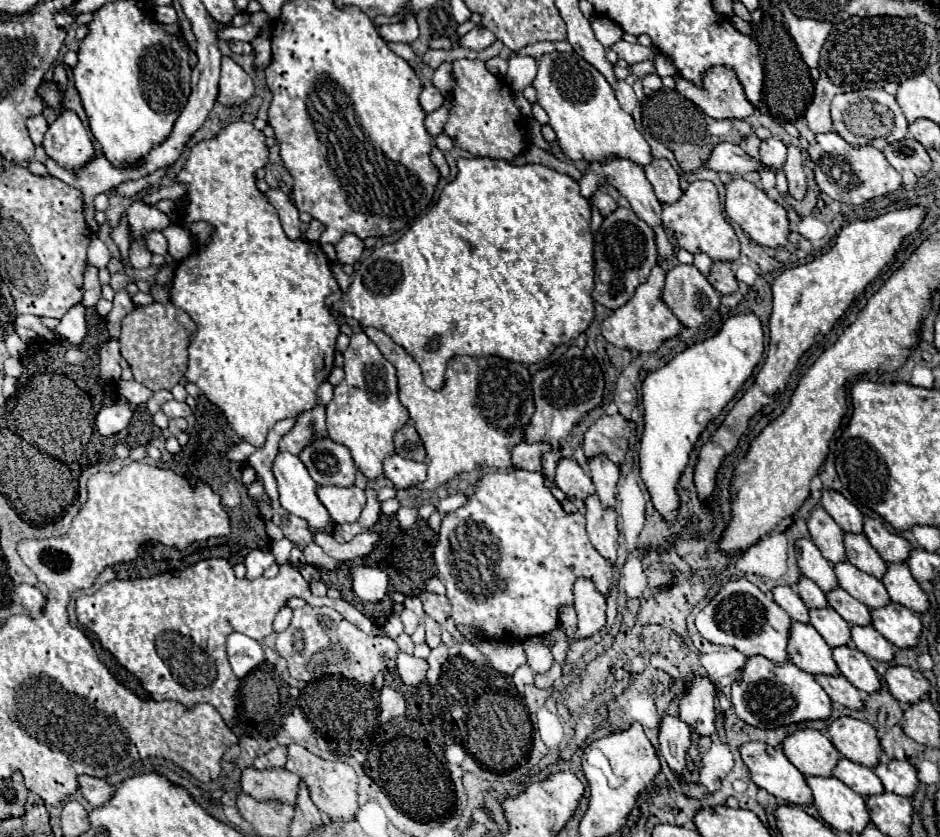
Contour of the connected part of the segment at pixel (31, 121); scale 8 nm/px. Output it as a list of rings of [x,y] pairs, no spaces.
[[[44,115],[28,117],[28,119],[26,119],[26,127],[28,127],[28,131],[30,131],[30,137],[32,137],[34,145],[40,145],[40,143],[42,143],[42,137],[44,137],[44,133],[46,133],[46,129],[48,129]]]

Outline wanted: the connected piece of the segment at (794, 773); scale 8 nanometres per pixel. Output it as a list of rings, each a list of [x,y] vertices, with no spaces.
[[[750,741],[750,743],[744,743],[740,747],[740,755],[742,755],[742,761],[744,765],[748,767],[748,775],[750,779],[766,789],[770,795],[786,801],[786,803],[794,803],[794,805],[804,805],[808,801],[812,801],[812,791],[810,787],[806,785],[806,779],[804,775],[784,757],[784,753],[780,753],[778,747],[770,747],[762,741]]]

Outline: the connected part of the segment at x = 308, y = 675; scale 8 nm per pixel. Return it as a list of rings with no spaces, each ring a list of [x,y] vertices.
[[[304,605],[294,611],[290,625],[278,635],[276,651],[288,661],[290,675],[300,681],[340,673],[356,683],[374,683],[380,669],[392,671],[396,667],[398,645],[390,637],[368,637],[330,607]]]

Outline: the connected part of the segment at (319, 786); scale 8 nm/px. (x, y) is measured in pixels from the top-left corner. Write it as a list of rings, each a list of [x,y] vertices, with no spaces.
[[[288,745],[288,761],[284,765],[288,771],[296,773],[300,779],[306,781],[312,803],[324,811],[330,819],[352,819],[358,807],[358,795],[356,795],[356,773],[354,769],[344,761],[326,761],[314,753],[310,753],[302,745]]]

